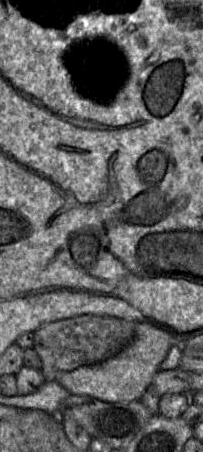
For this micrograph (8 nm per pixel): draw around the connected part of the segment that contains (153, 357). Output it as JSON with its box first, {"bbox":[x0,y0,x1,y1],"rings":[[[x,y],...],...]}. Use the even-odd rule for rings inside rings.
{"bbox":[55,323,173,403],"rings":[[[137,323],[133,340],[119,354],[101,363],[60,373],[55,381],[72,395],[84,395],[109,403],[140,400],[159,372],[172,344],[173,337],[167,329],[150,323]]]}

